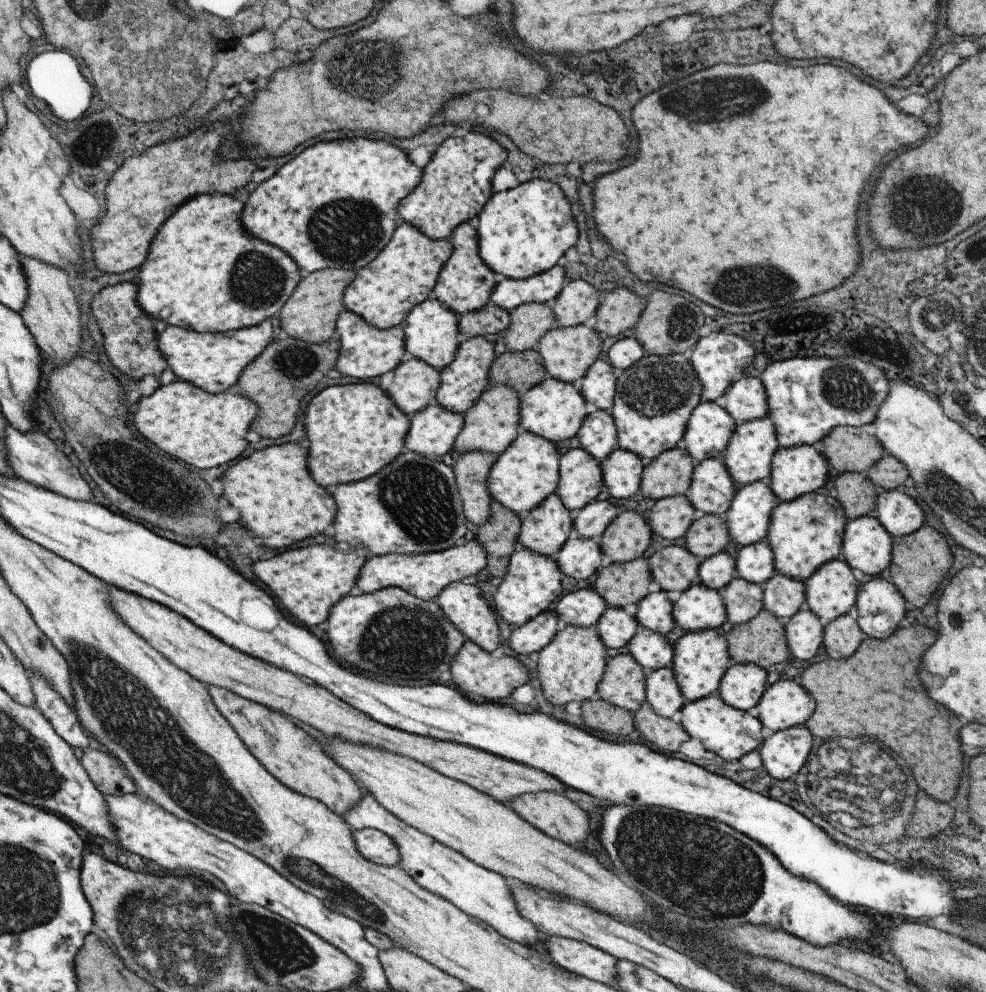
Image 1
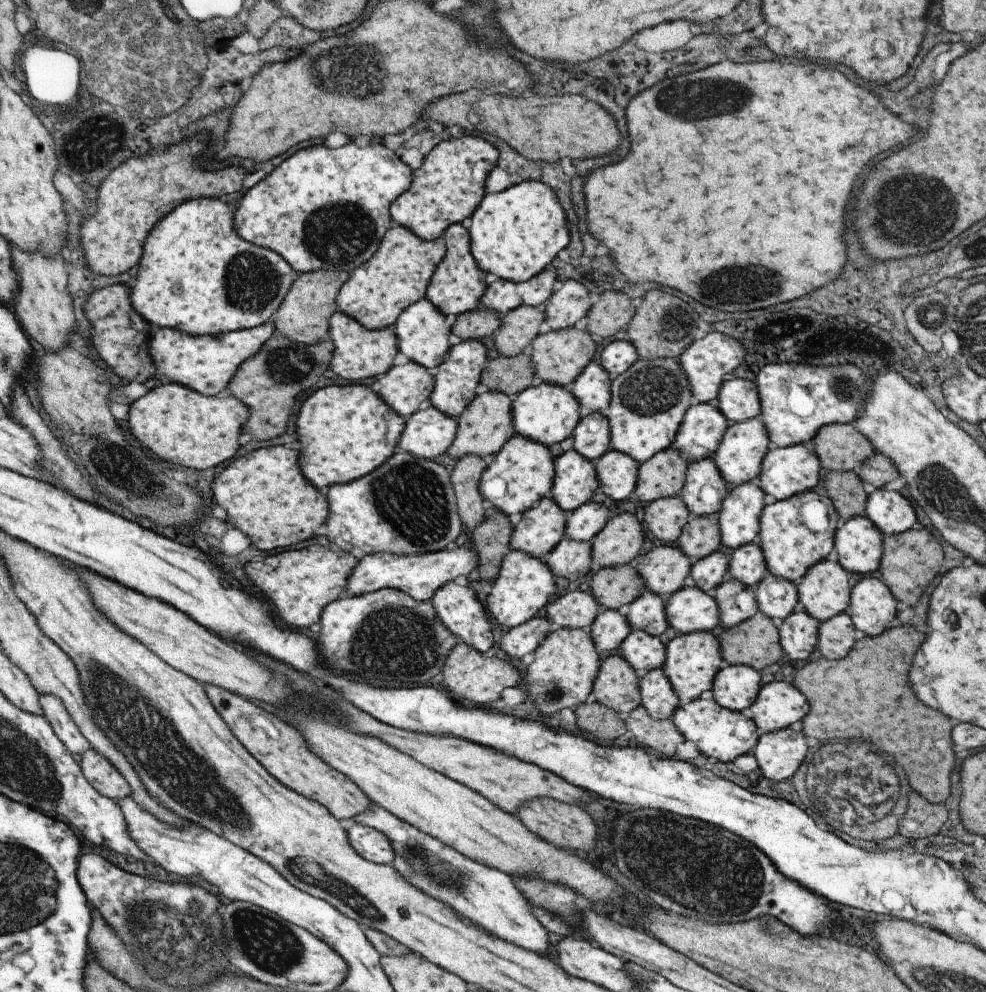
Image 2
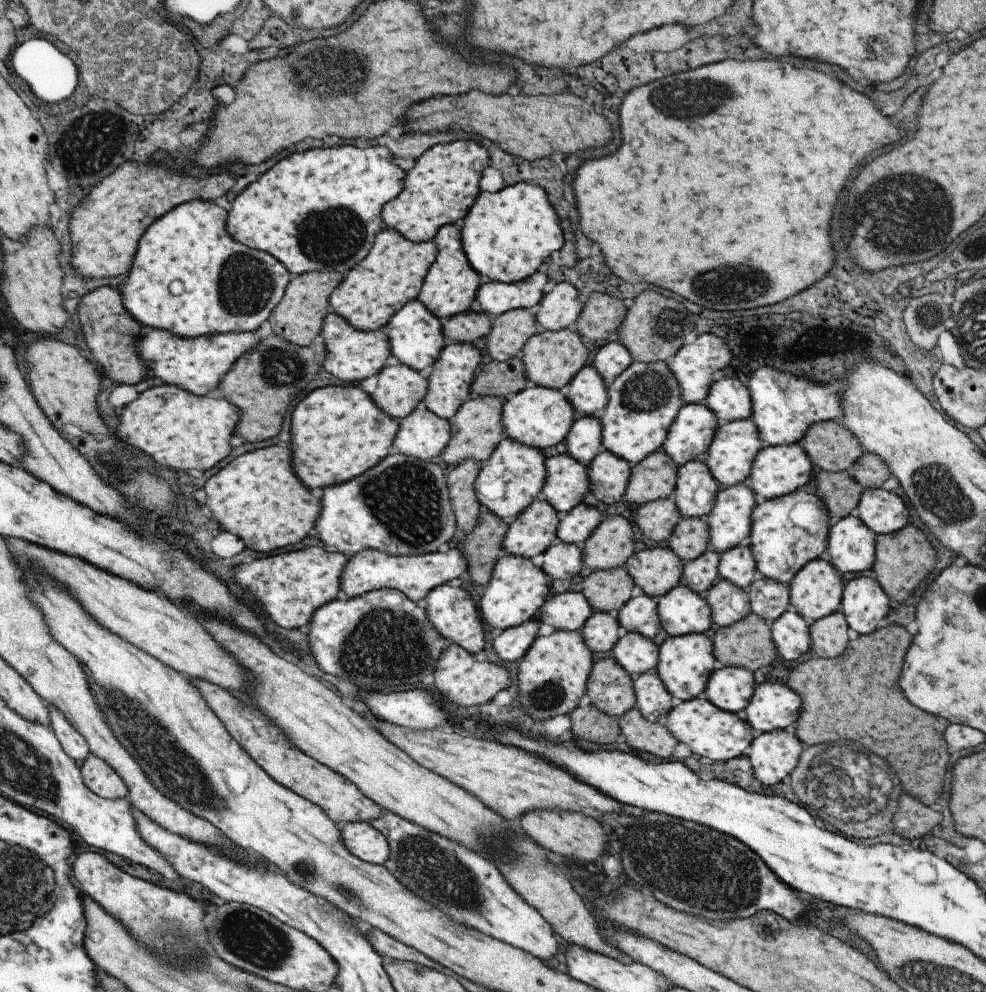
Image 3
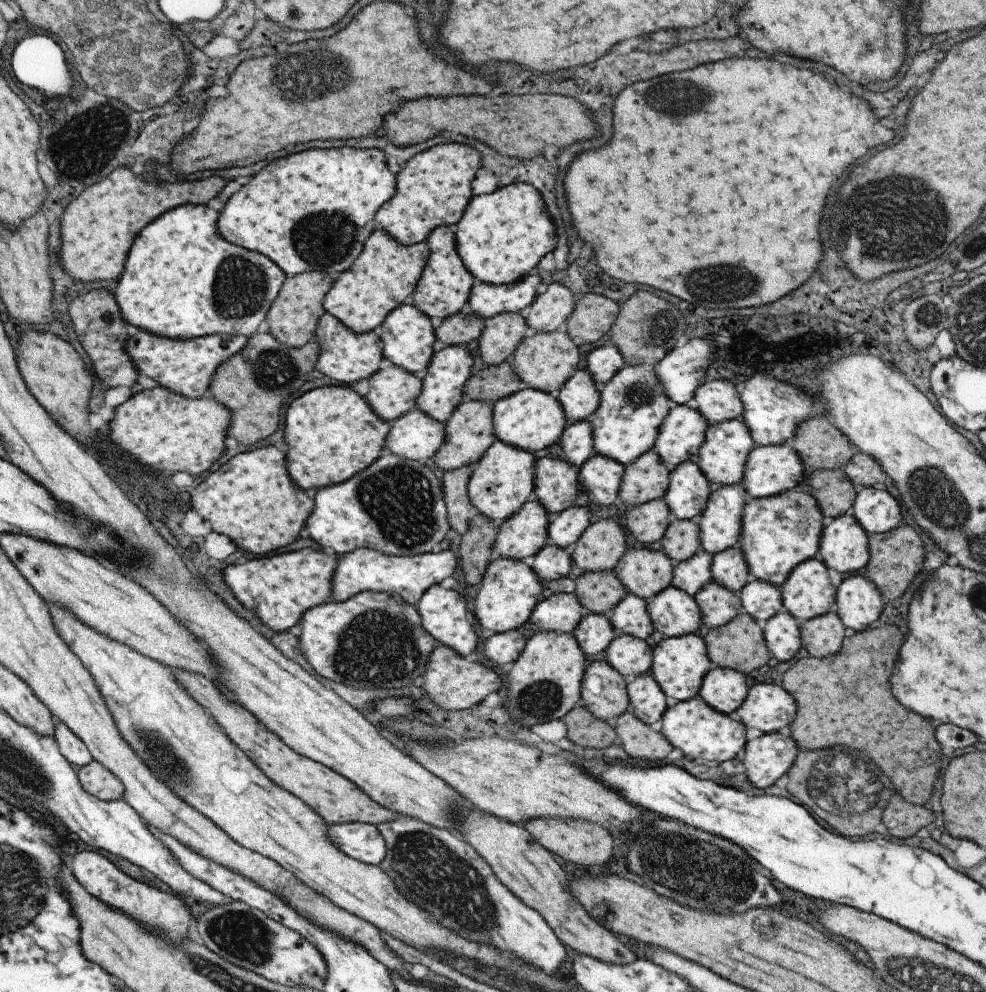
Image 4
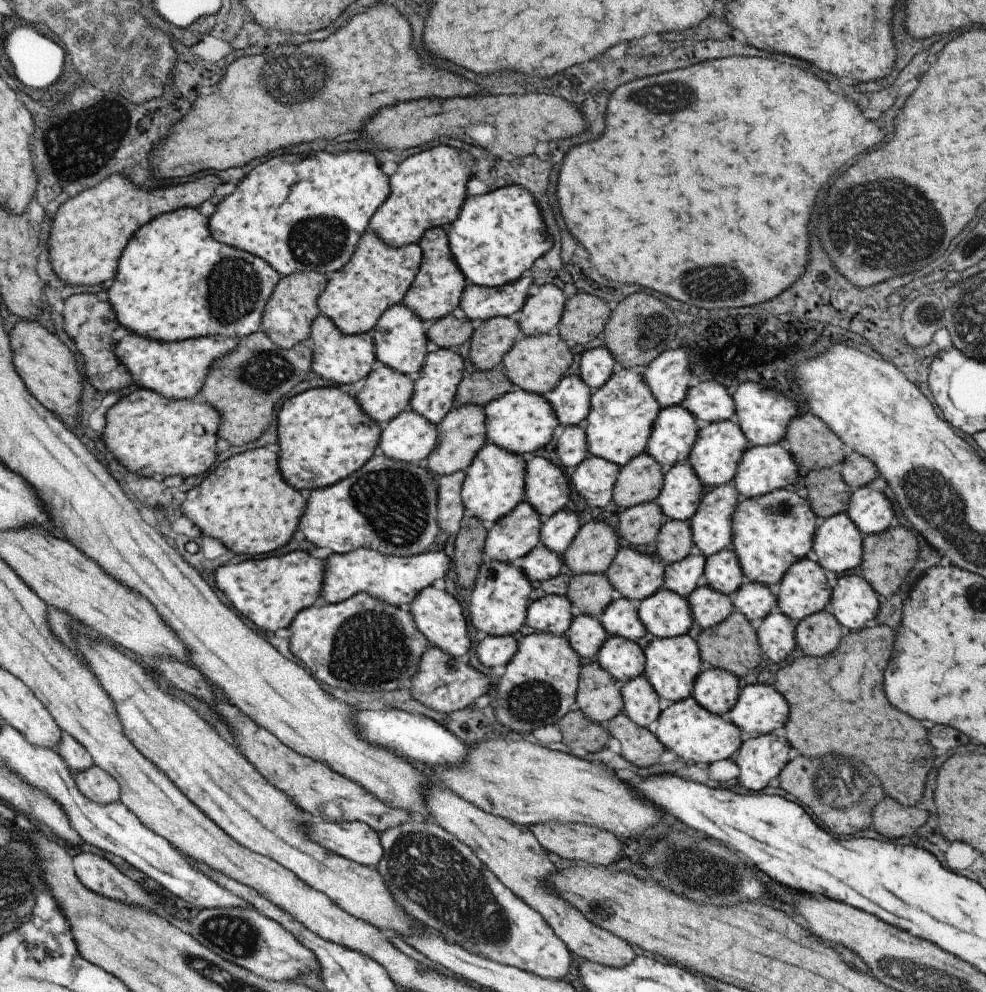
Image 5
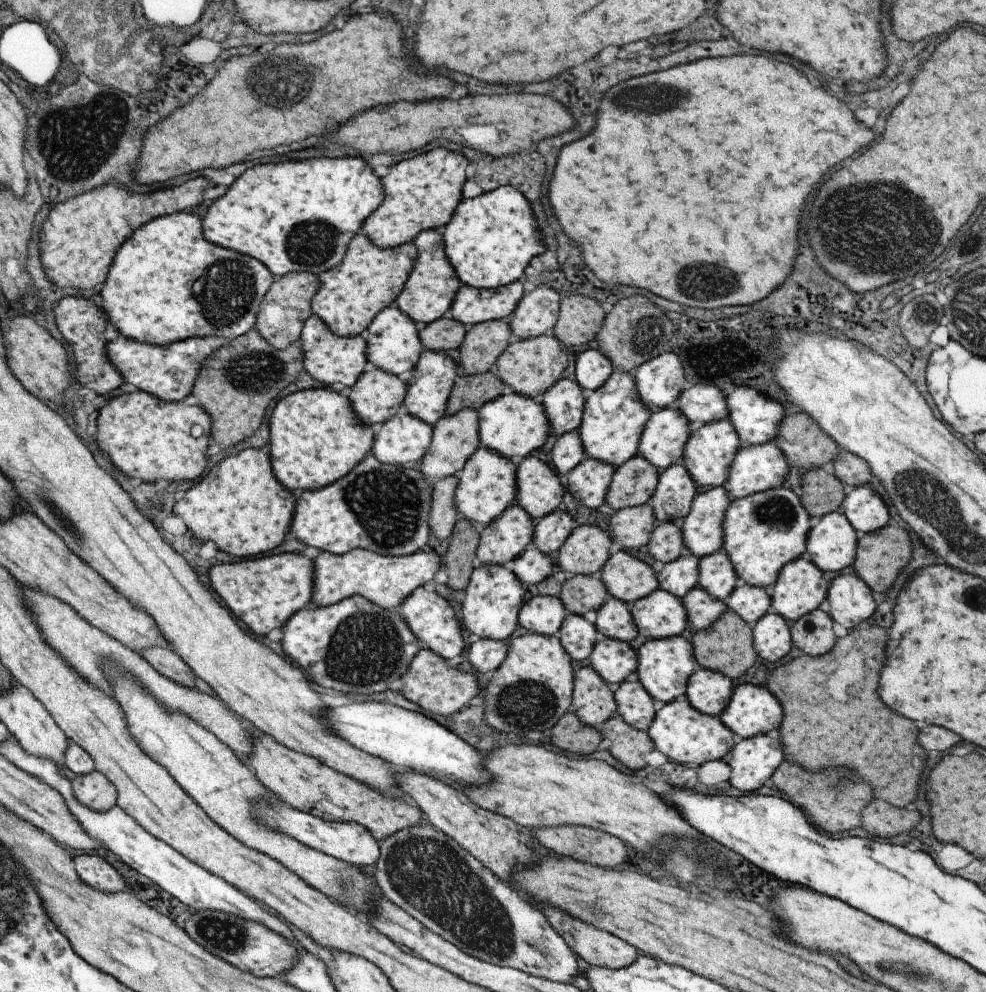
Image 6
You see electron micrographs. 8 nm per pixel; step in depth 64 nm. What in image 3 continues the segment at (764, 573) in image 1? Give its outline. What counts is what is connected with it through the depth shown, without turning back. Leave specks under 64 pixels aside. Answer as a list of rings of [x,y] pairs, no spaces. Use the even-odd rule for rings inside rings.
[[[746,543],[739,544],[729,550],[719,553],[719,579],[731,582],[733,586],[747,590],[757,577],[755,560]]]

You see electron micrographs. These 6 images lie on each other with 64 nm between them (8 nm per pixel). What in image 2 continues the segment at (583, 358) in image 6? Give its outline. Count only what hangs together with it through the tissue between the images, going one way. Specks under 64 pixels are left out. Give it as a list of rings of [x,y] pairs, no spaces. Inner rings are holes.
[[[624,340],[611,341],[601,350],[601,354],[599,354],[599,365],[607,372],[607,376],[612,380],[624,370],[627,370],[631,366],[631,363],[637,359],[637,352],[631,346],[631,342]]]

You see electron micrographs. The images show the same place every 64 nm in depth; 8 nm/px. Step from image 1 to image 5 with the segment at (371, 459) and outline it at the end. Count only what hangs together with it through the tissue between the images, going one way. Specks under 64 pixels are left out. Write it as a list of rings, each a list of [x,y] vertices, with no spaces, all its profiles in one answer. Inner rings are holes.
[[[338,386],[305,390],[283,402],[277,412],[277,466],[281,478],[295,490],[320,489],[347,478],[359,470],[377,452],[382,425],[361,412],[357,400],[339,390]]]

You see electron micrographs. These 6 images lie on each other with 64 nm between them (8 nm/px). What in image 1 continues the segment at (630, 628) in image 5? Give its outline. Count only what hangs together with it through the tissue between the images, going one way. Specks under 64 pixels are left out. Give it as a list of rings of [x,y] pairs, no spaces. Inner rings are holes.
[[[651,589],[649,594],[636,605],[637,610],[635,610],[633,618],[637,620],[640,627],[664,636],[675,626],[673,616],[671,616],[673,602],[667,598],[666,592],[663,590]]]

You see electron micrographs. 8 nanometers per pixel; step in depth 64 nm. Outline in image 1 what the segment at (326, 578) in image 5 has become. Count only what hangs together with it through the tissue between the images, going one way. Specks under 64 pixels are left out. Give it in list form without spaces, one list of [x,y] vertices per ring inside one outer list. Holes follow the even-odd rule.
[[[477,540],[461,542],[445,550],[423,554],[384,554],[379,556],[368,555],[365,564],[359,569],[355,578],[354,593],[372,593],[382,588],[397,587],[409,592],[422,601],[435,599],[439,592],[452,582],[477,574],[485,568],[487,556],[483,546]]]

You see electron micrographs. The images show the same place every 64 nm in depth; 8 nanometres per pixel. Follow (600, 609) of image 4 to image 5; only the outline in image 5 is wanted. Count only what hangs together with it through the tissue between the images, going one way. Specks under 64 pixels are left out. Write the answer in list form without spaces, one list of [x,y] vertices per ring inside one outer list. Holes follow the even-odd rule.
[[[605,573],[577,574],[569,579],[564,596],[576,614],[599,616],[613,602],[613,591]]]

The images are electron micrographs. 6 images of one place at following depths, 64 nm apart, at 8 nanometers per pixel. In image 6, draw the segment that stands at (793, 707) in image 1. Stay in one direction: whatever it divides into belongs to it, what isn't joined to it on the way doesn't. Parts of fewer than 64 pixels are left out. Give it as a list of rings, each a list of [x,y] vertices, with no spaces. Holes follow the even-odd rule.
[[[739,684],[733,687],[719,722],[735,736],[746,739],[767,734],[781,722],[781,706],[766,687]]]

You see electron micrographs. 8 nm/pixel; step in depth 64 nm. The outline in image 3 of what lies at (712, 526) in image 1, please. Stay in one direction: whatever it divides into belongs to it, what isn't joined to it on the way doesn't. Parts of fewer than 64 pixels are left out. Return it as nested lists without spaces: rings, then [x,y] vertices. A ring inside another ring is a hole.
[[[681,517],[668,541],[668,548],[679,560],[699,558],[709,547],[709,528],[705,518]]]

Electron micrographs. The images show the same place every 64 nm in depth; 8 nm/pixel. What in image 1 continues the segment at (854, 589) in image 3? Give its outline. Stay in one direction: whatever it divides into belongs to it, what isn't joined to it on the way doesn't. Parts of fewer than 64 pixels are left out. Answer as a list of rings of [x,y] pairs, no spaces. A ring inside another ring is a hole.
[[[881,578],[859,584],[853,615],[860,630],[871,638],[889,638],[904,624],[905,600],[893,584]]]

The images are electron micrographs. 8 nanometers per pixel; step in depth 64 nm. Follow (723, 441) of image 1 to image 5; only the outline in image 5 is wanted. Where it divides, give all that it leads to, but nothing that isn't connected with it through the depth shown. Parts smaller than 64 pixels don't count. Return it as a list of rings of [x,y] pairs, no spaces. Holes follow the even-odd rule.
[[[681,405],[663,407],[653,420],[644,452],[663,469],[685,462],[699,432],[695,421]]]

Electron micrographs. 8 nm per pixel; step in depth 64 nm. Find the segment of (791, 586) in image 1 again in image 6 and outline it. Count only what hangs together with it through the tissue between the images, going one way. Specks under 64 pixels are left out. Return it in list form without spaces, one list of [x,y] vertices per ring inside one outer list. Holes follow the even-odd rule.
[[[737,583],[727,598],[727,609],[735,612],[743,622],[752,626],[771,604],[769,591],[761,586]]]

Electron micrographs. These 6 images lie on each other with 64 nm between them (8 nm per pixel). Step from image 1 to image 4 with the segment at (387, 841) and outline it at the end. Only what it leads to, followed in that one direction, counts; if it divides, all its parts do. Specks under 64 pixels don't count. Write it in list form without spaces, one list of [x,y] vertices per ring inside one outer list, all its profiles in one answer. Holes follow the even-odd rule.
[[[339,823],[327,826],[329,842],[343,854],[365,864],[378,865],[386,859],[385,842],[369,823]]]

